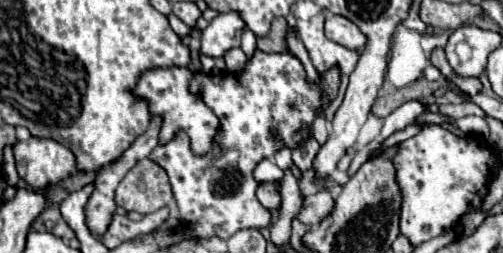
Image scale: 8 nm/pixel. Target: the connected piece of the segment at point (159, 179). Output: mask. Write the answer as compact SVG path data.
M150 158L140 160L116 188L116 204L140 214L152 214L168 206L172 198L166 172Z

